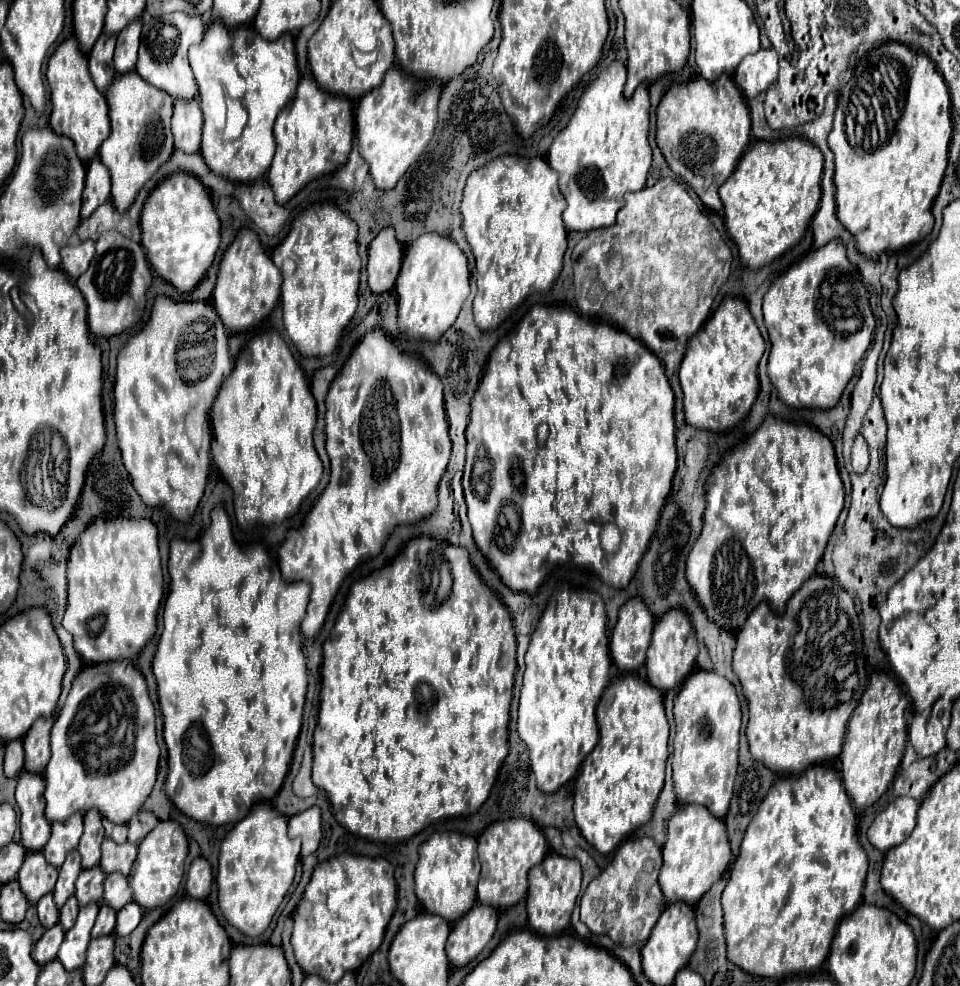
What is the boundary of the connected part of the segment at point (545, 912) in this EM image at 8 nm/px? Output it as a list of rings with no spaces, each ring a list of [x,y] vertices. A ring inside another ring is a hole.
[[[549,854],[539,866],[529,872],[529,892],[527,892],[527,914],[529,926],[541,936],[557,936],[571,922],[571,912],[581,890],[581,866],[573,858],[559,854]]]

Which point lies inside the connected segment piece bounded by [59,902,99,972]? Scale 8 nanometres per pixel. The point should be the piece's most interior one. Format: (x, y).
(72, 954)

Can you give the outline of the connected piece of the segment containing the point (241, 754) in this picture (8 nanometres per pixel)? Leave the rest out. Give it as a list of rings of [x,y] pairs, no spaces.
[[[217,506],[211,512],[211,526],[207,532],[193,540],[173,540],[171,542],[171,556],[169,556],[169,574],[171,574],[171,588],[169,596],[165,602],[165,612],[163,612],[163,634],[157,644],[155,660],[153,660],[153,674],[157,678],[157,694],[159,694],[159,704],[163,712],[163,724],[165,724],[165,744],[169,748],[169,774],[165,780],[165,794],[171,798],[171,802],[187,816],[191,816],[197,822],[205,822],[211,826],[223,826],[223,824],[235,824],[247,816],[247,812],[261,802],[271,802],[291,764],[293,750],[297,744],[297,736],[301,730],[301,720],[303,720],[303,708],[305,708],[305,692],[307,692],[307,660],[301,650],[301,632],[299,624],[303,620],[303,612],[307,610],[307,596],[311,588],[303,582],[285,582],[281,578],[279,566],[269,558],[267,550],[263,544],[255,546],[239,546],[233,540],[233,530],[231,530],[231,520],[223,506]]]

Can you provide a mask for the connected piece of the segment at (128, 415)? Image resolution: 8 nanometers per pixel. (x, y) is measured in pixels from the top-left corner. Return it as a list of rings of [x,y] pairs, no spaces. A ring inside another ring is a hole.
[[[157,296],[151,318],[145,324],[145,328],[131,336],[129,342],[117,354],[117,376],[113,392],[117,440],[123,464],[141,500],[147,506],[163,508],[167,514],[181,522],[189,522],[193,518],[199,500],[205,492],[209,474],[209,446],[213,440],[209,410],[223,382],[233,370],[233,358],[229,354],[227,340],[227,330],[211,304],[173,302],[167,296]],[[183,332],[207,332],[207,336],[215,336],[215,344],[211,344],[211,368],[207,368],[207,372],[203,372],[203,380],[195,380],[195,384],[187,384],[187,380],[179,376],[179,340],[183,340]]]

